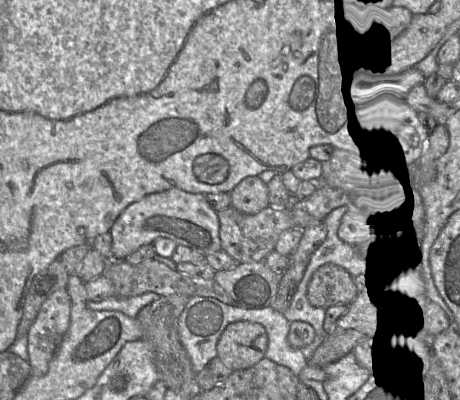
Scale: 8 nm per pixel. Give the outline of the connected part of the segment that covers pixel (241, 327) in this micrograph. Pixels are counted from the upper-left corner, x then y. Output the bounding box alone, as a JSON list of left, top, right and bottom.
[217,321,268,371]

